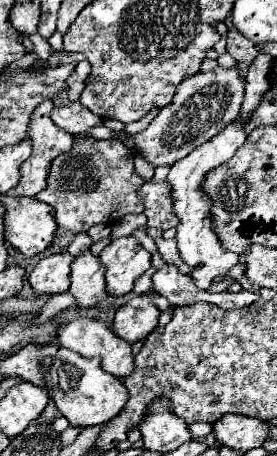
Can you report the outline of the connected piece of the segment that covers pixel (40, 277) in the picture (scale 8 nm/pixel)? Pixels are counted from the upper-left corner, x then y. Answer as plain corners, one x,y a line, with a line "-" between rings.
55,253
43,257
29,275
29,283
35,295
65,293
71,283
71,263
73,257
69,253

